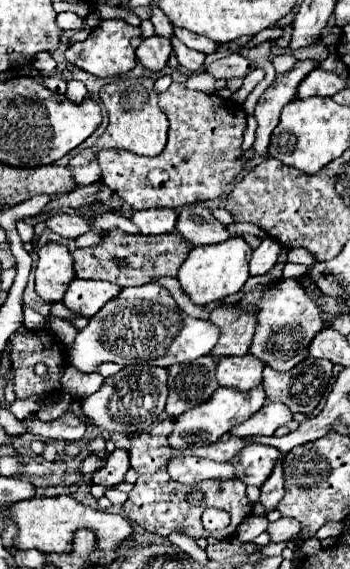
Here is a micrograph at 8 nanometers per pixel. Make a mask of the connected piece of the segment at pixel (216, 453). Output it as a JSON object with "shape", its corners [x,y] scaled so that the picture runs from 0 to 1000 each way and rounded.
{"shape":[[[640,763],[629,770],[629,777],[611,777],[606,784],[554,784],[549,791],[537,791],[531,798],[566,801],[566,805],[606,805],[617,812],[657,812],[686,791],[691,791],[697,777],[663,763]]]}

